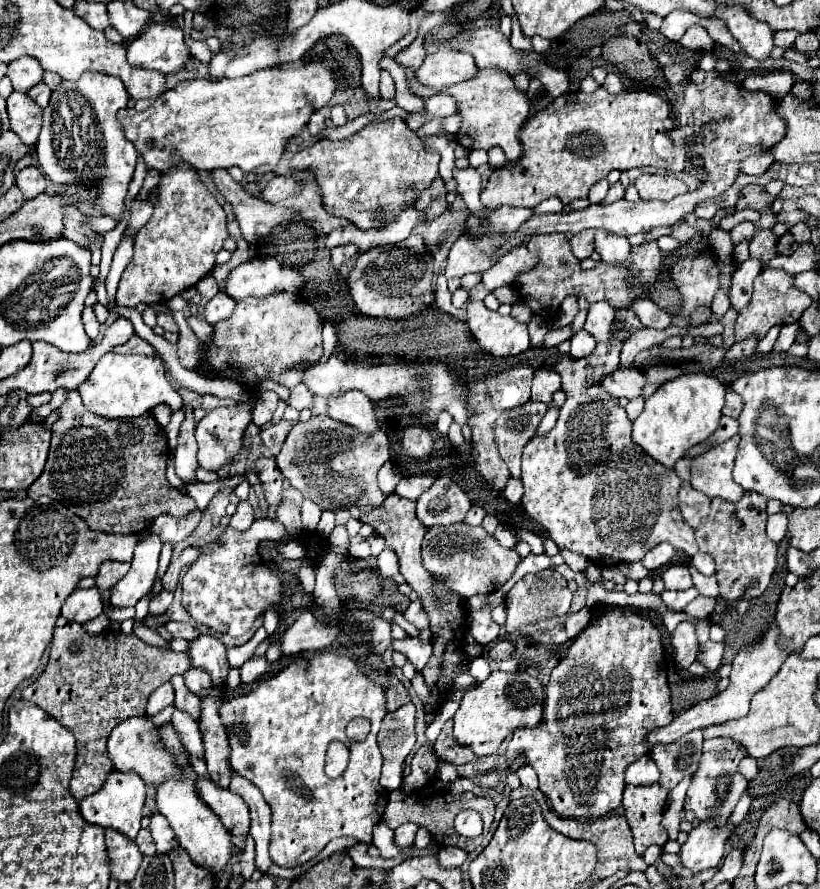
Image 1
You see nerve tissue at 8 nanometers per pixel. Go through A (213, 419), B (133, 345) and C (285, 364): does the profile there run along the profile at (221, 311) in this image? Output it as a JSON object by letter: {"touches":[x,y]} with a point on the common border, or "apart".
{"A":"apart","B":"apart","C":{"touches":[229,316]}}

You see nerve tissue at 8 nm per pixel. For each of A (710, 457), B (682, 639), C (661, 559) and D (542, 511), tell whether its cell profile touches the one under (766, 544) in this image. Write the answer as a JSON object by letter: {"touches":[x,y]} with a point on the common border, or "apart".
{"A":{"touches":[729,500]},"B":"apart","C":"apart","D":{"touches":[696,541]}}

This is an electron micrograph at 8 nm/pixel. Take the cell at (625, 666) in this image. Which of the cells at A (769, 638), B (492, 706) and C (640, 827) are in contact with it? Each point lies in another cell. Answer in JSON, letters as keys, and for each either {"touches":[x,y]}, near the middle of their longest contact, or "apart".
{"A":{"touches":[656,729]},"B":{"touches":[542,716]},"C":{"touches":[622,796]}}

